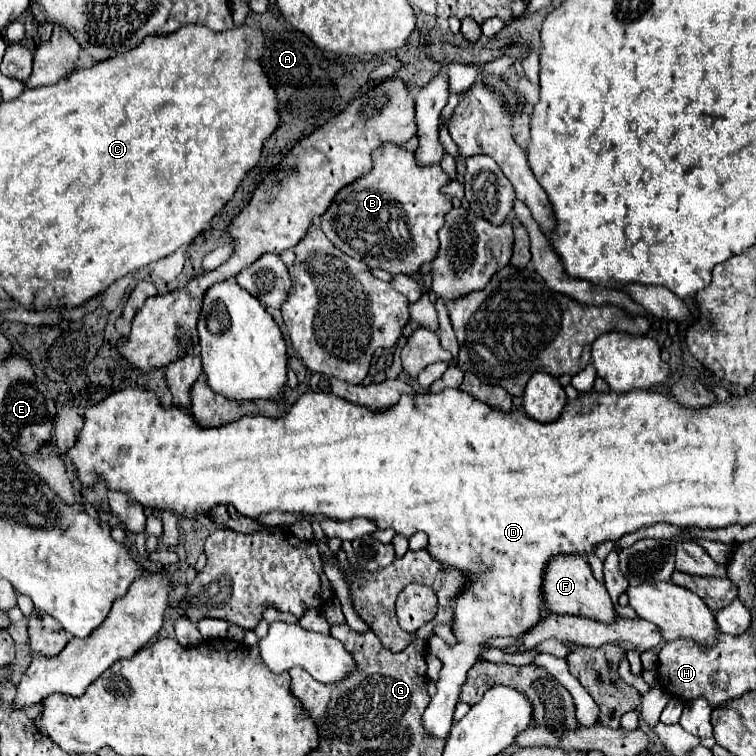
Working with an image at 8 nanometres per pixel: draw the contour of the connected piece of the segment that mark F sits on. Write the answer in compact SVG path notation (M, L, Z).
M569 554L569 556L553 556L545 568L543 574L543 600L545 608L553 614L577 614L577 616L589 616L595 620L615 620L615 608L611 602L611 596L607 588L597 582L591 574L591 568L581 554Z

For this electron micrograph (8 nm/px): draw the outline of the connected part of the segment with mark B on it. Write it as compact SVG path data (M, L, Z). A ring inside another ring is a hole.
M383 144L373 152L373 168L367 176L355 180L345 190L341 190L329 210L321 216L321 230L325 236L341 248L347 256L363 260L369 268L379 268L389 274L407 274L413 276L421 264L431 262L439 250L437 232L443 224L443 216L453 208L451 198L441 194L441 186L449 182L449 176L441 166L419 168L413 152L407 152L403 146Z

